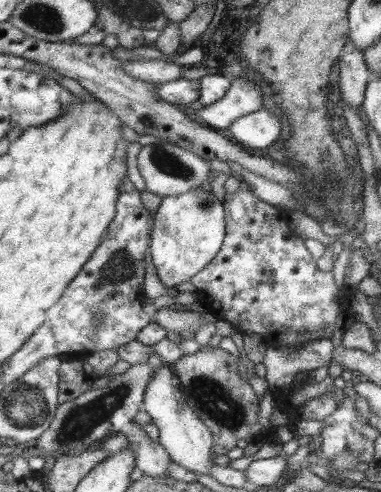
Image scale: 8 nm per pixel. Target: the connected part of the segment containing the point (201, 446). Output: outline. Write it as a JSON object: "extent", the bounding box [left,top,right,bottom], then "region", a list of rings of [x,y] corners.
{"extent":[142,364,214,475],"region":[[[162,364],[153,372],[143,394],[142,410],[152,418],[151,423],[158,428],[158,443],[171,461],[192,473],[208,475],[208,468],[214,464],[211,457],[214,439],[203,421],[187,405],[179,379],[173,375],[169,366]]]}

